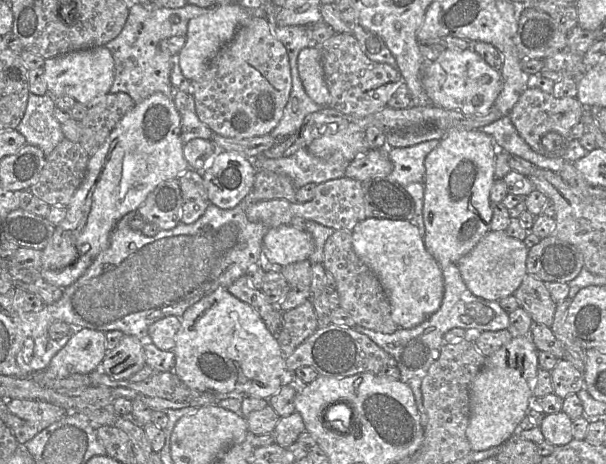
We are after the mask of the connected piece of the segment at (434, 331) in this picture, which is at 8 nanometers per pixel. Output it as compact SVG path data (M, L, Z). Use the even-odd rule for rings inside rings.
M440 262L439 265L442 269L444 281L443 300L440 308L420 325L409 329L398 329L391 334L384 334L358 325L353 328L368 336L377 346L395 359L396 366L400 371L400 381L411 388L420 414L421 424L424 428L428 423L428 414L423 405L421 384L430 366L440 355L441 347L445 344L444 335L452 328L499 331L506 330L509 327L509 313L501 308L499 301L488 301L472 294L462 279L457 263ZM473 302L480 303L493 310L494 316L490 322L479 324L466 316L464 305Z

